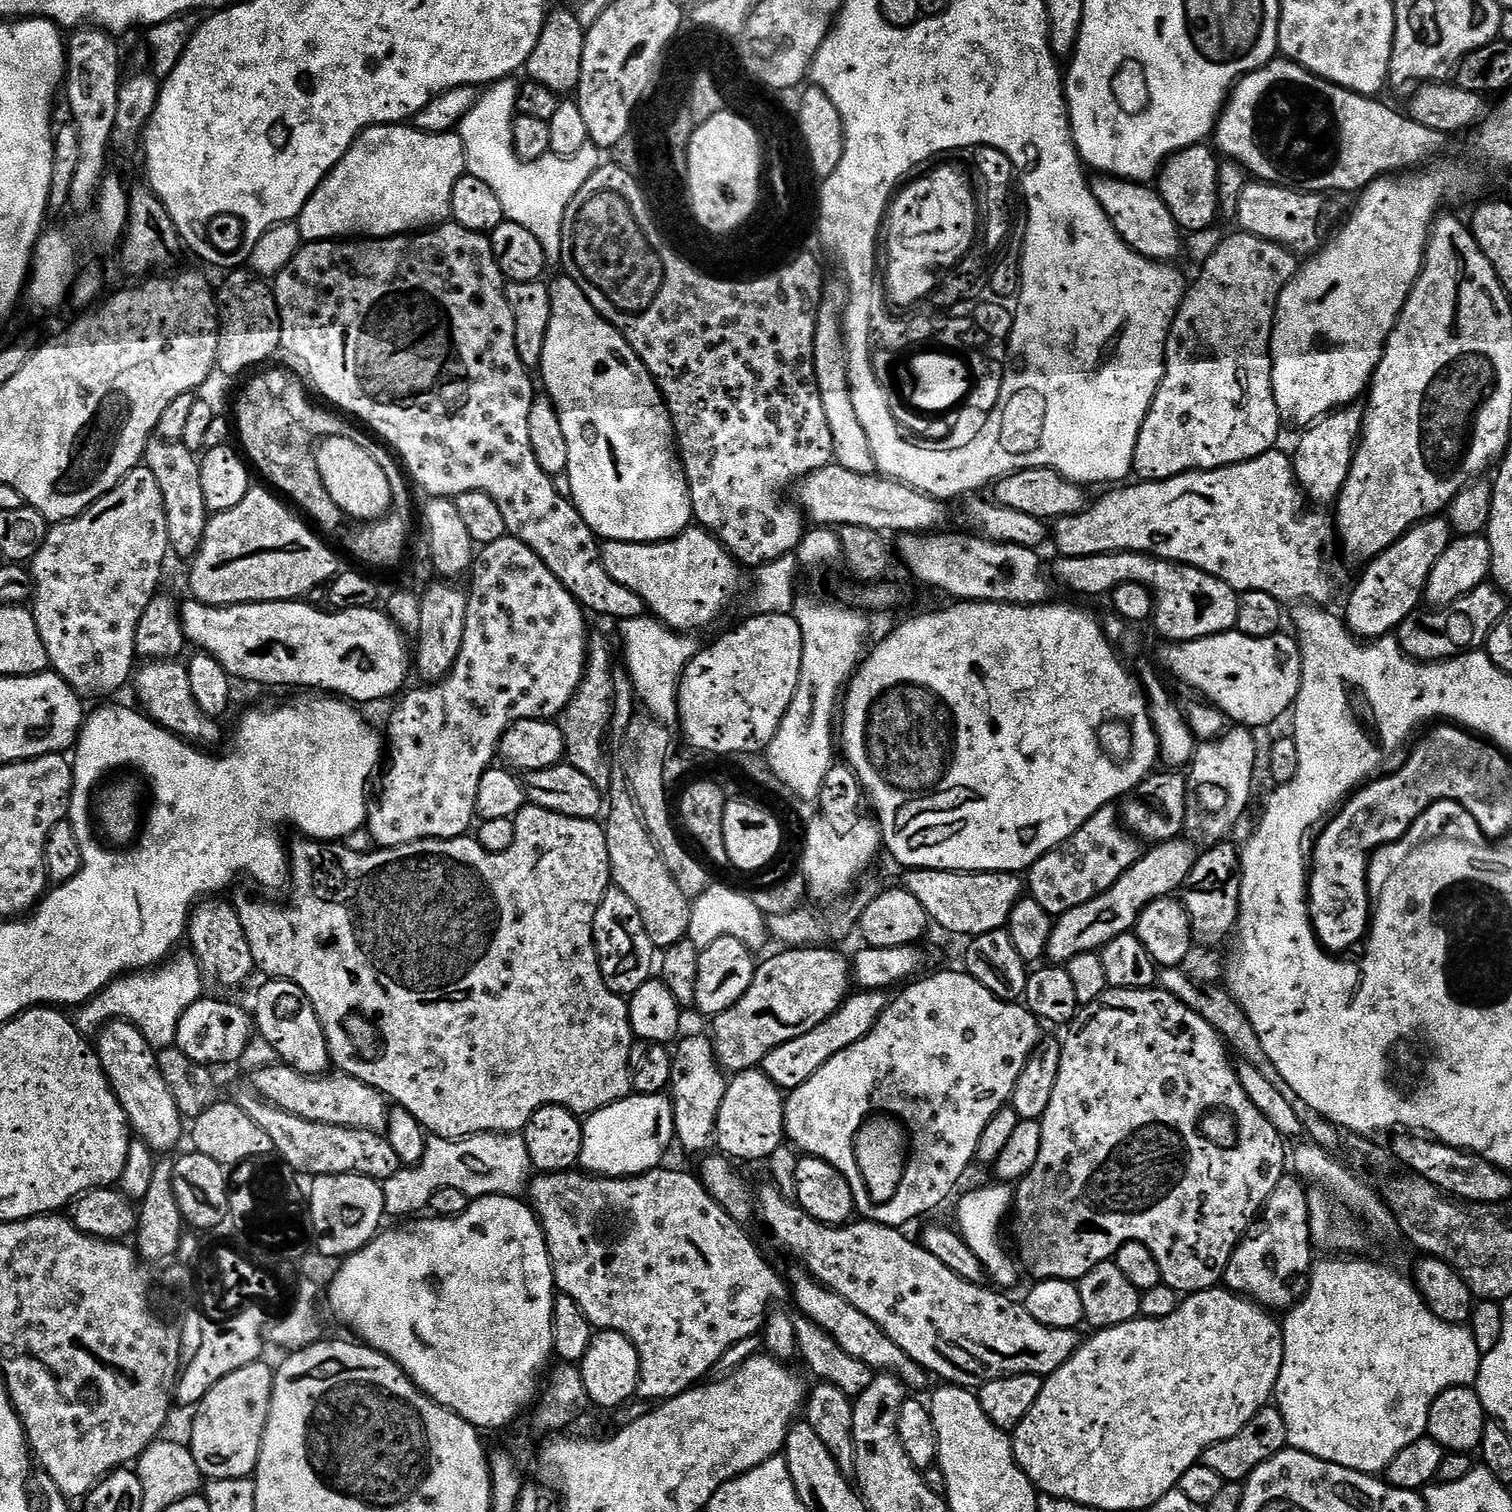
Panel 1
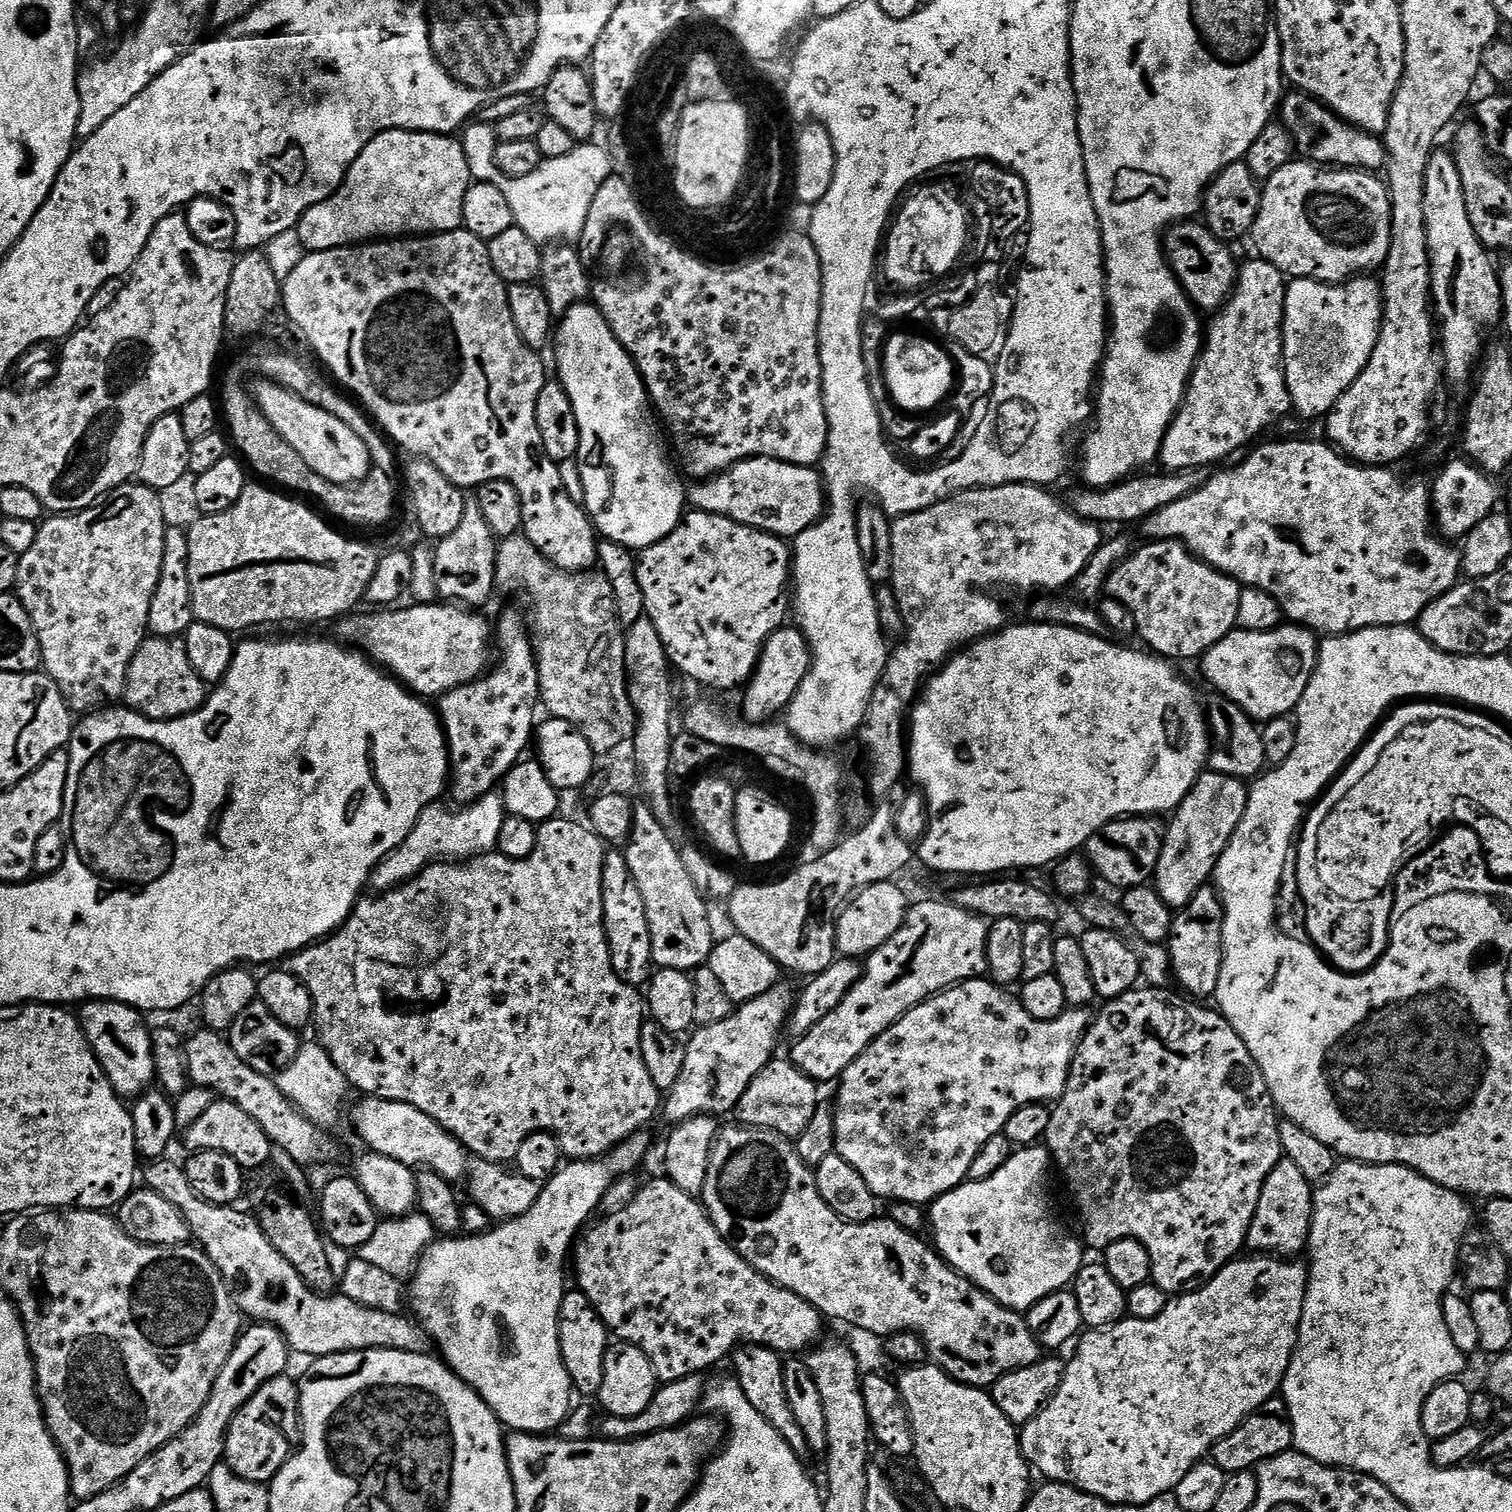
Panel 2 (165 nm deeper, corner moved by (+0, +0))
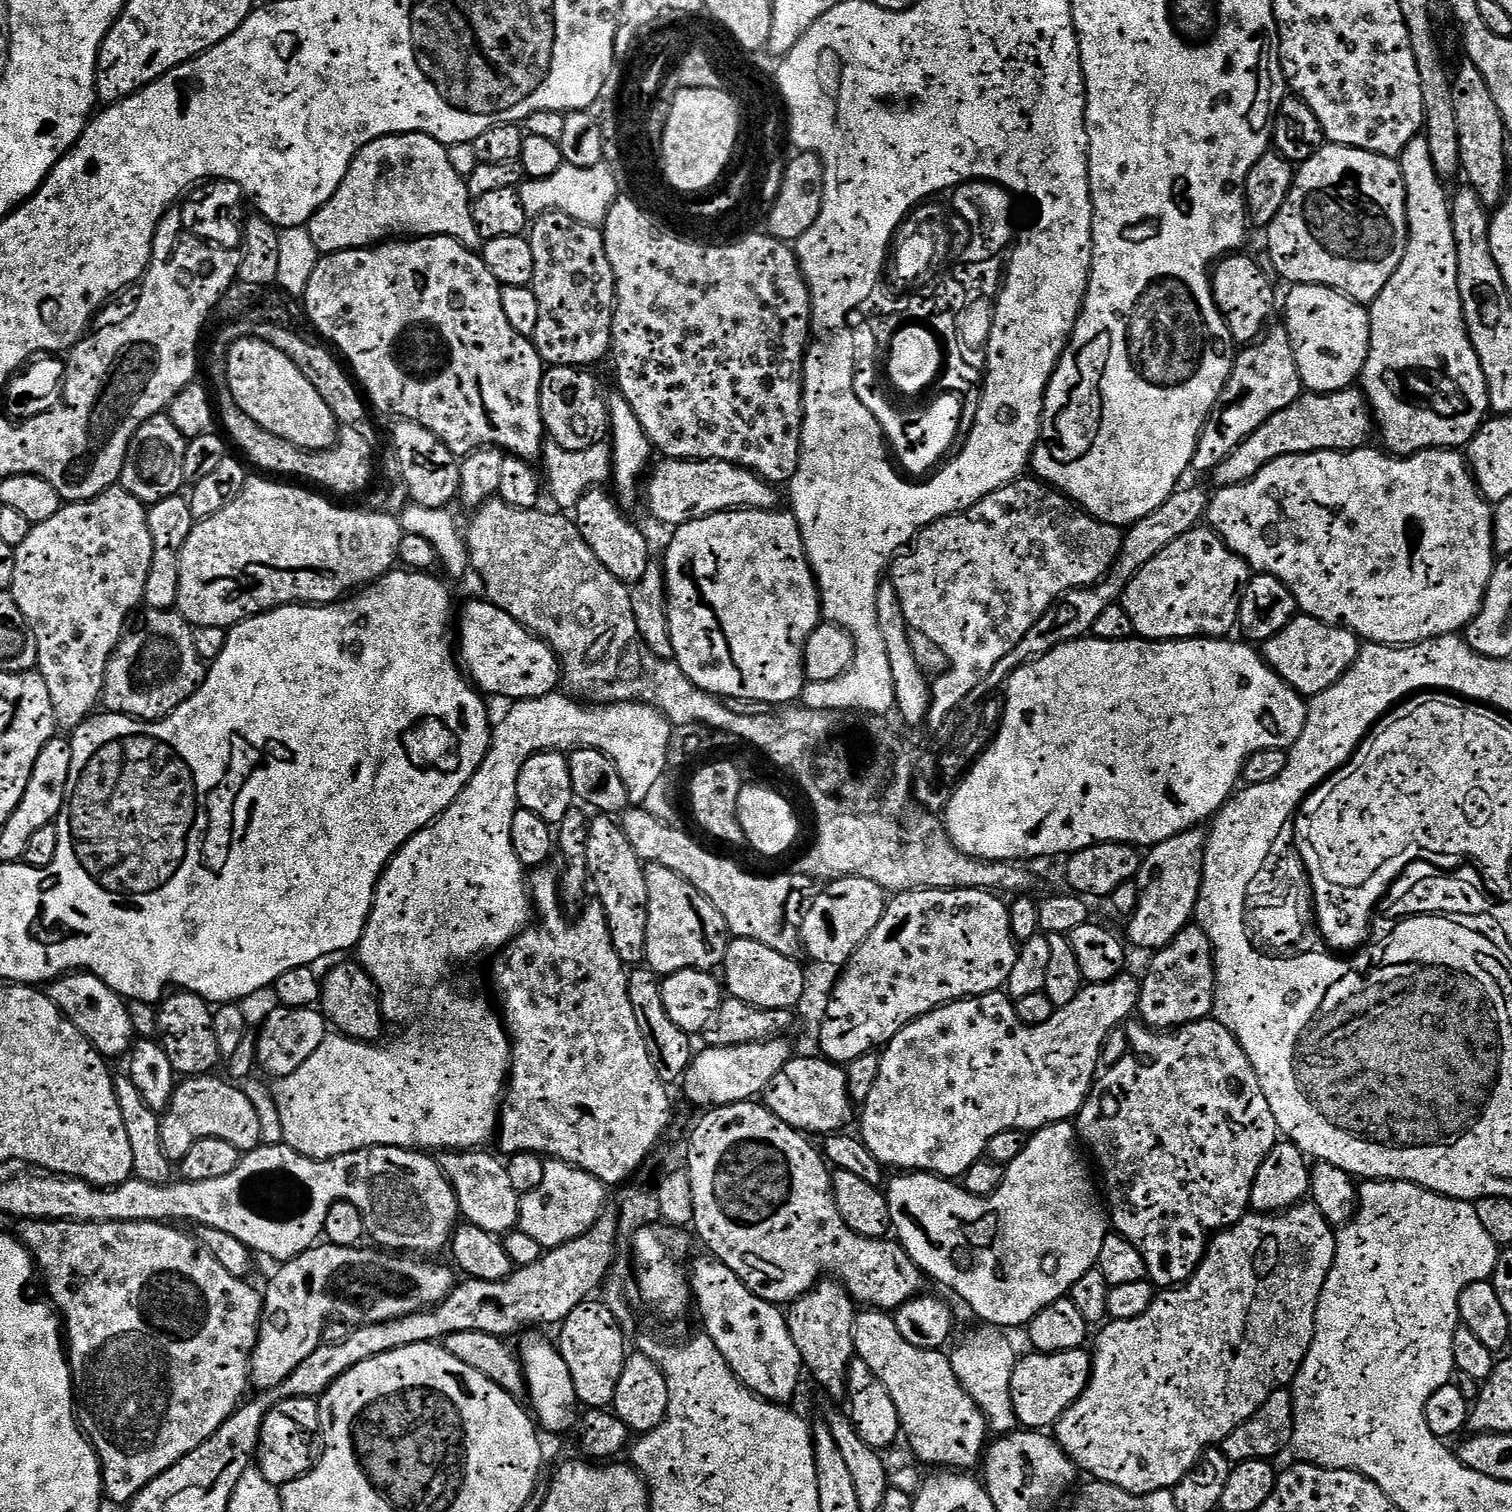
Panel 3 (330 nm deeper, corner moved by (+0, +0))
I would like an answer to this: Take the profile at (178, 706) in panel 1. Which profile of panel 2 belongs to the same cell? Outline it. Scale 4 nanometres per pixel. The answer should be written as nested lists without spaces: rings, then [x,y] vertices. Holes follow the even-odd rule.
[[[152,636],[145,639],[130,662],[123,699],[129,709],[141,716],[149,716],[152,720],[177,720],[196,711],[198,702],[207,700],[209,695],[206,683],[190,664],[183,639]]]

